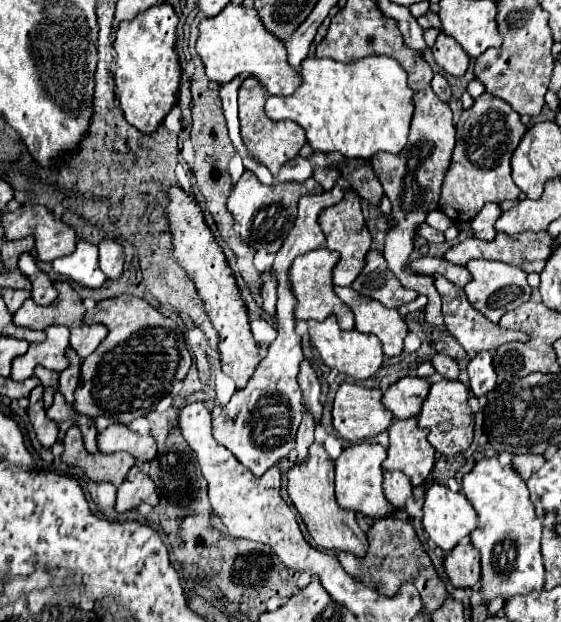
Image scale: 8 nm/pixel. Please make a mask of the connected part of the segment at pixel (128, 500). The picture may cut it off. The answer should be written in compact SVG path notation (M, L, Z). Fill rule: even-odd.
M133 466L125 478L125 482L117 488L117 512L127 512L131 508L137 508L141 502L147 502L155 506L159 502L155 484L149 476L141 474L137 466Z

